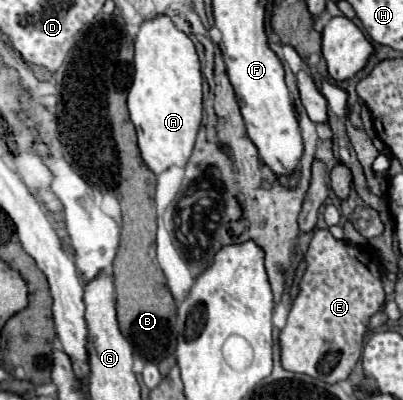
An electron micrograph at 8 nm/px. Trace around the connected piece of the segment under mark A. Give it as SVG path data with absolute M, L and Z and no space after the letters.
M157 16L143 22L135 38L135 76L127 94L127 108L137 132L141 158L153 174L161 174L171 166L183 168L187 164L201 126L201 84L201 64L191 38L177 30L167 16Z

